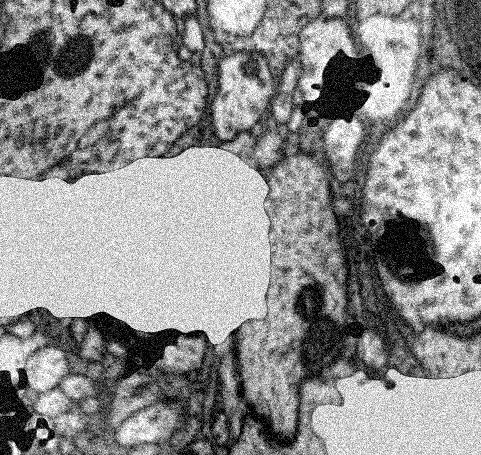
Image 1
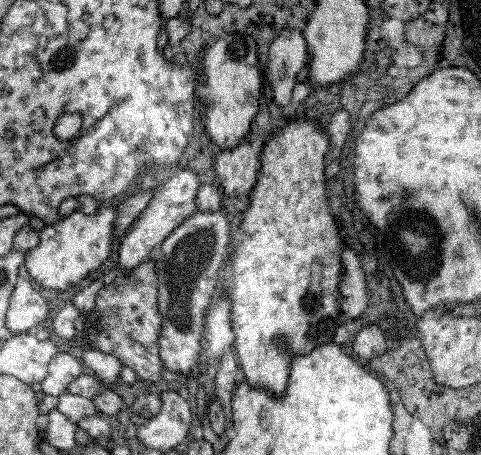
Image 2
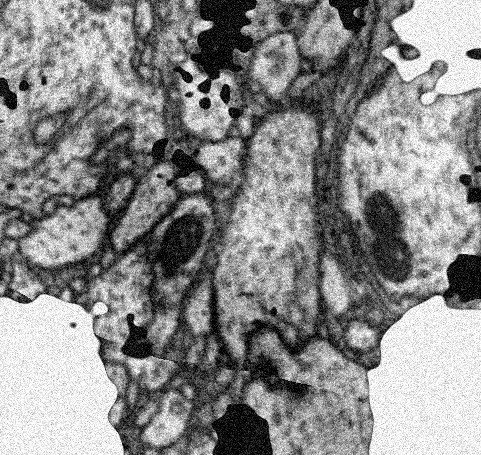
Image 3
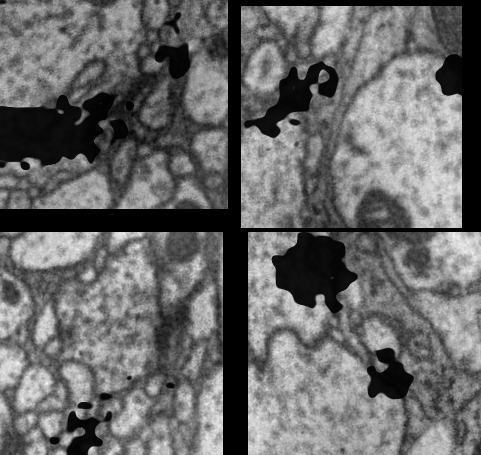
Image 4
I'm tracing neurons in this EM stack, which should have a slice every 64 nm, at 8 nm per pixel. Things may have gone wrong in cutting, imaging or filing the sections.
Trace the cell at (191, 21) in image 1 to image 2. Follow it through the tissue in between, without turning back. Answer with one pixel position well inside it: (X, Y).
(177, 27)

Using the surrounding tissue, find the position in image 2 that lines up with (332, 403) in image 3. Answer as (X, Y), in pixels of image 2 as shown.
(302, 392)

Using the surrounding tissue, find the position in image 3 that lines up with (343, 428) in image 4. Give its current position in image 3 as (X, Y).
(358, 427)

